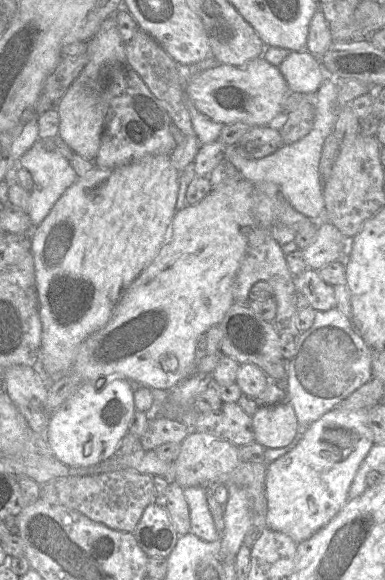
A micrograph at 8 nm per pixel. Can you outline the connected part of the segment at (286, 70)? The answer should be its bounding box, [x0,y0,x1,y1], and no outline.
[278,51,326,94]

